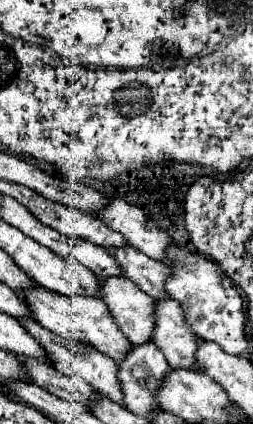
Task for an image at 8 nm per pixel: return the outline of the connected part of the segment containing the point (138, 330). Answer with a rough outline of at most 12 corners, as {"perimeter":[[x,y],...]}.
{"perimeter":[[122,277],[98,293],[130,341],[150,341],[154,299]]}

